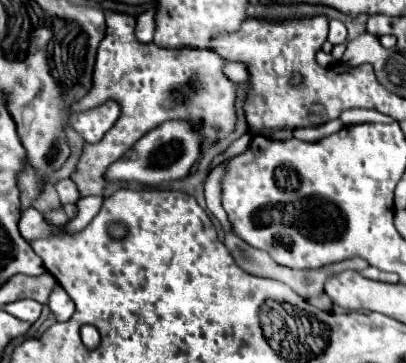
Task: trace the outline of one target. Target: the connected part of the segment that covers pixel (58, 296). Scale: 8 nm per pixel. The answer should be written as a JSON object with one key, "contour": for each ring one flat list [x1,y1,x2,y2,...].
{"contour":[[60,285,54,287,48,305,50,305,50,309,52,309,52,313,56,315,58,321,68,321,74,313,74,301,66,295,66,291]]}

